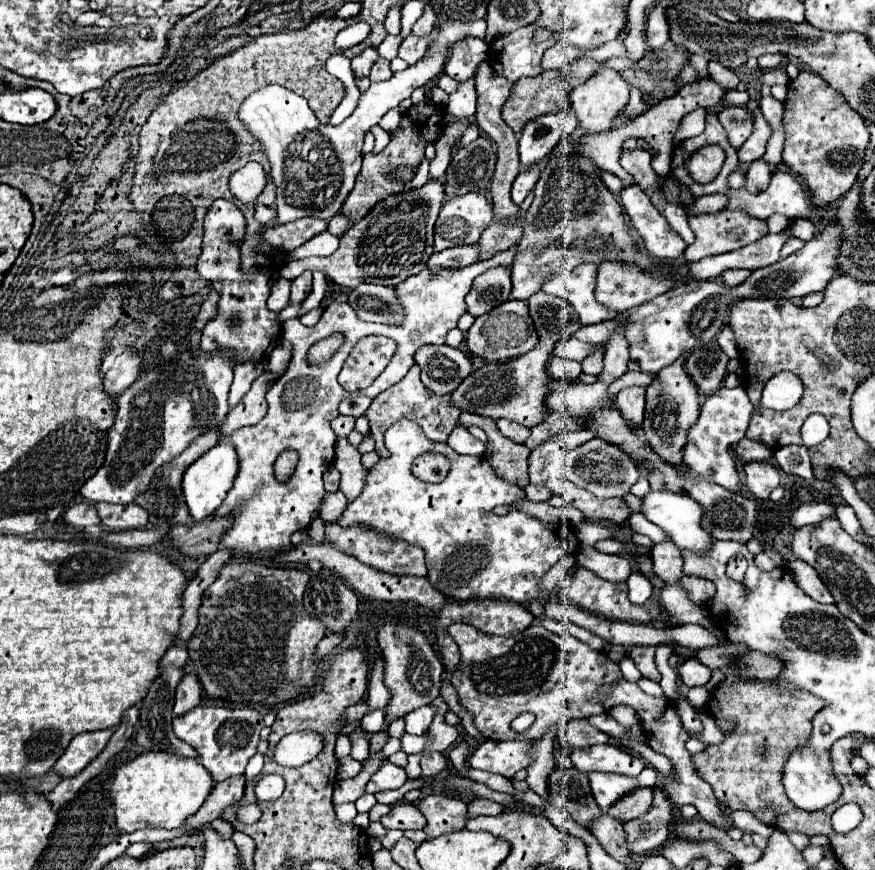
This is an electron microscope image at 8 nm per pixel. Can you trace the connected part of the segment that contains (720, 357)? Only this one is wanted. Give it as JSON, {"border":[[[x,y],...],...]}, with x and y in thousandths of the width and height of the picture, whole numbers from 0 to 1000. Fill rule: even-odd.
{"border":[[[799,400],[792,402],[783,416],[785,430],[797,441],[803,453],[815,453],[824,446],[831,432],[831,407],[819,400]]]}

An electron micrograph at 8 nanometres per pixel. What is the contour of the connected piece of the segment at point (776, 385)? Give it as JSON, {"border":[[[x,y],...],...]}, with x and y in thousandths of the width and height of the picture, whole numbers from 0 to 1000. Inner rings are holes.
{"border":[[[893,428],[893,430],[886,430],[883,434],[879,434],[874,439],[870,469],[902,471],[915,460],[915,455],[918,455],[915,437],[909,430]]]}

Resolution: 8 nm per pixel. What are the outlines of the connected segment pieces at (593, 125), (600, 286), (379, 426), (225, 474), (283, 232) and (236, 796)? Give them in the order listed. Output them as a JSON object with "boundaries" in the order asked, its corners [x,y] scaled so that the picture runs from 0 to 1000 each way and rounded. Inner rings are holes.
{"boundaries":[[[[685,76],[685,80],[669,92],[666,97],[662,97],[659,101],[653,103],[653,117],[655,117],[655,126],[659,129],[662,143],[671,154],[682,154],[689,152],[698,145],[698,138],[703,136],[703,131],[717,122],[719,117],[719,97],[710,90],[707,83],[694,78],[694,76]]],[[[689,301],[682,315],[680,345],[701,359],[717,359],[749,340],[767,333],[771,322],[749,320],[726,306],[712,306],[707,301]]],[[[472,418],[472,423],[467,425],[467,430],[451,444],[447,444],[445,448],[440,448],[438,453],[433,453],[431,457],[426,457],[422,471],[417,474],[417,480],[422,483],[422,492],[424,492],[424,501],[429,503],[429,520],[440,526],[440,510],[438,510],[438,499],[440,494],[456,483],[456,476],[454,474],[461,474],[458,478],[463,480],[477,480],[477,487],[483,492],[486,501],[493,506],[493,508],[504,508],[509,510],[513,499],[522,487],[523,476],[527,475],[521,467],[515,464],[515,453],[506,455],[497,455],[493,453],[483,439],[479,437],[479,421]]],[[[255,508],[243,513],[241,517],[237,517],[234,522],[230,522],[209,545],[209,554],[207,554],[207,563],[209,563],[209,572],[214,577],[216,591],[221,593],[223,600],[234,598],[237,593],[241,593],[255,577],[259,563],[266,559],[271,545],[271,522],[264,508]]],[[[342,251],[339,255],[307,260],[298,269],[298,274],[303,280],[307,280],[312,285],[321,285],[326,290],[333,290],[369,264],[374,264],[374,255],[367,255],[365,251]]],[[[271,892],[271,894],[259,894],[257,899],[250,899],[248,903],[243,903],[241,913],[237,915],[237,920],[232,922],[232,926],[211,943],[211,952],[232,952],[237,947],[241,947],[243,943],[253,940],[255,931],[262,926],[269,926],[280,913],[280,892]]]]}

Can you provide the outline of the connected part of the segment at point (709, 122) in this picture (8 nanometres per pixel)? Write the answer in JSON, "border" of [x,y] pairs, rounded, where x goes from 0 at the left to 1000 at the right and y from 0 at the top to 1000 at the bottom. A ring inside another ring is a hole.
{"border":[[[813,126],[813,129],[808,129],[808,136],[806,136],[806,152],[799,154],[799,156],[794,156],[794,159],[781,161],[781,163],[771,170],[769,182],[767,182],[767,200],[778,209],[781,216],[785,216],[785,218],[790,221],[792,228],[801,228],[801,225],[808,225],[808,223],[826,223],[826,225],[831,225],[831,237],[829,237],[829,241],[851,241],[856,248],[861,248],[861,251],[865,251],[865,253],[877,253],[877,251],[883,248],[883,246],[895,246],[895,248],[899,248],[902,253],[909,253],[909,251],[922,251],[922,253],[925,253],[925,251],[929,251],[929,246],[934,244],[934,239],[931,239],[929,232],[927,232],[927,218],[925,218],[920,211],[915,211],[915,207],[913,207],[906,198],[895,198],[895,195],[883,198],[881,211],[879,211],[877,221],[870,221],[870,223],[858,223],[858,221],[854,221],[854,216],[845,216],[845,218],[835,216],[833,209],[831,209],[831,202],[833,202],[835,198],[838,198],[838,168],[833,168],[833,161],[829,159],[829,149],[826,149],[826,145],[822,143],[819,131]],[[803,166],[822,166],[822,168],[829,172],[829,177],[831,177],[824,198],[822,198],[819,205],[817,205],[815,209],[810,209],[810,211],[797,211],[797,209],[792,209],[790,202],[785,200],[785,195],[781,193],[781,184],[783,184],[790,175],[799,172]]]}

